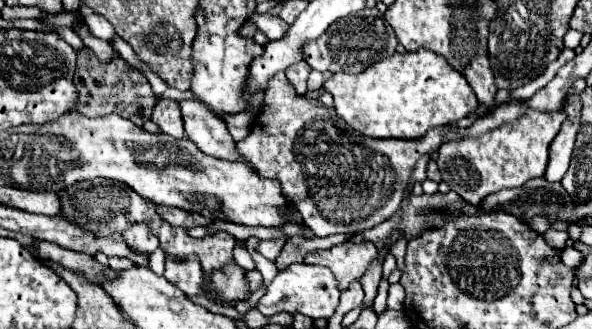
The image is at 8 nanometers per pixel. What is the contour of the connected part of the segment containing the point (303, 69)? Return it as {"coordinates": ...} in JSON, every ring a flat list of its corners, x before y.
{"coordinates":[[304,60,292,64,292,66,286,70,286,78,288,78,288,82,294,86,294,90,296,90,300,96,306,94,306,80,308,80,310,70,312,70,312,68,310,68]]}

